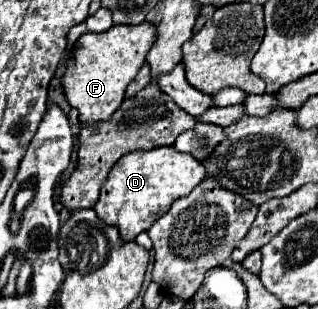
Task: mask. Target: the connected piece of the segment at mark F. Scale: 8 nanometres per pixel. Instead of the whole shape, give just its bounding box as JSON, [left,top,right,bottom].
[61,22,157,126]

